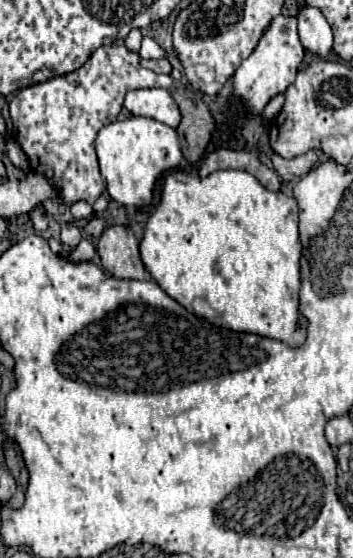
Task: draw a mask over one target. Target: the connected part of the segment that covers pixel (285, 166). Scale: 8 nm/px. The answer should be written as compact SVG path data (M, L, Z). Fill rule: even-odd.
M314 150L300 154L296 158L282 158L278 154L272 156L274 170L282 176L282 180L288 180L288 182L300 180L304 174L308 174L316 166L316 162L318 162L318 156Z

